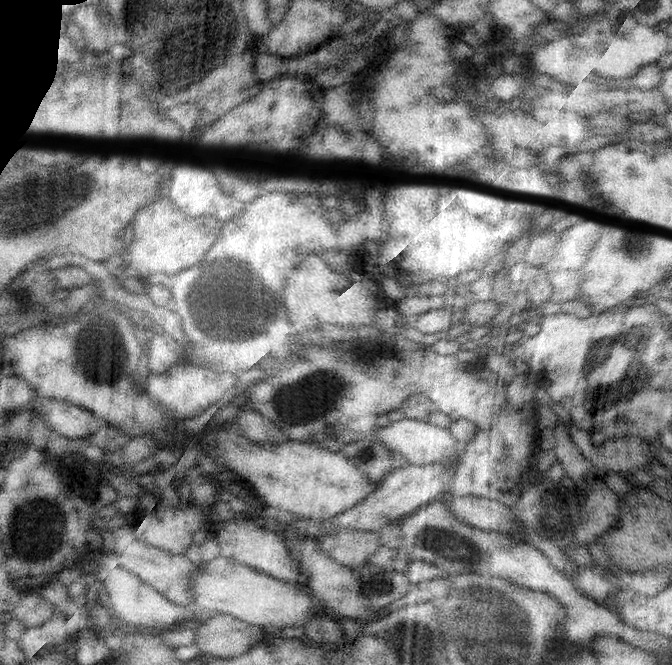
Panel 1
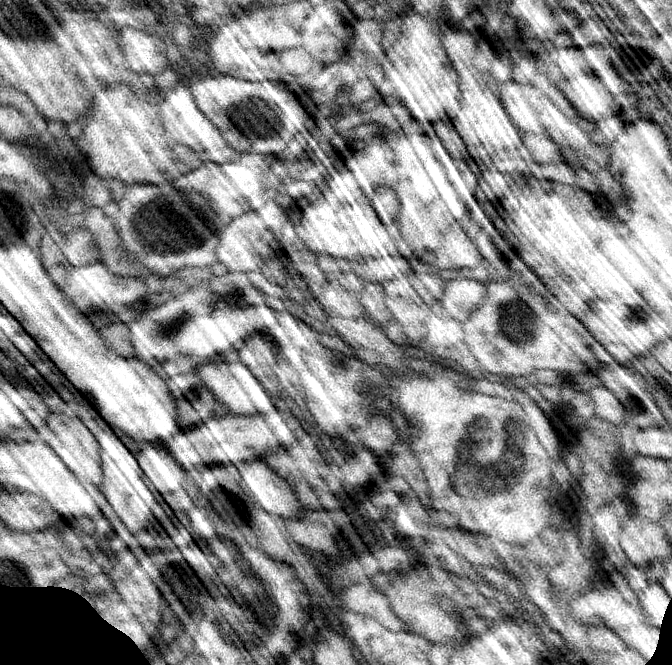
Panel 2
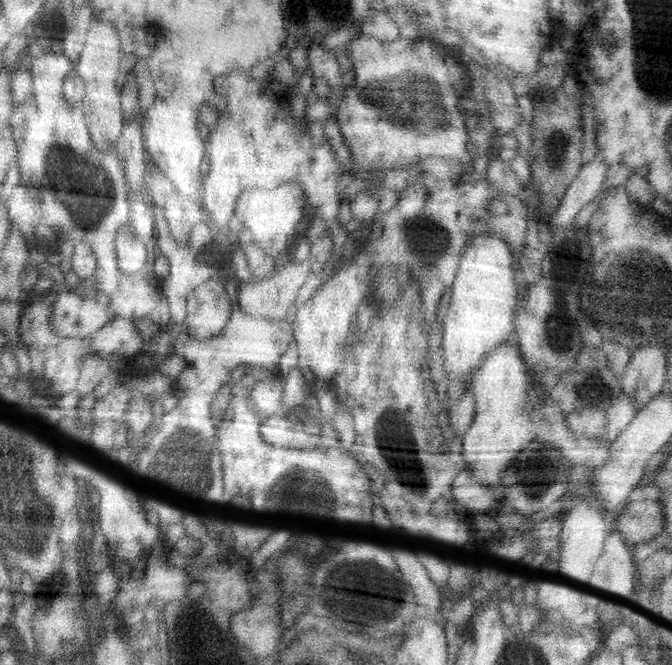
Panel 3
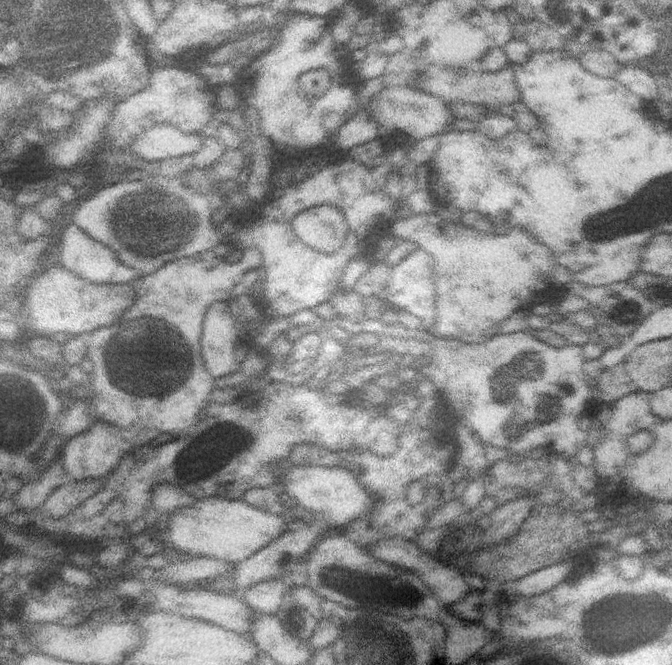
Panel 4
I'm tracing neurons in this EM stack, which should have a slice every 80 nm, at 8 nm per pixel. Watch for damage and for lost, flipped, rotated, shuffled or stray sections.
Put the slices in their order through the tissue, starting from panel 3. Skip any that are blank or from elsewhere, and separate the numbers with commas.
3, 4, 1, 2

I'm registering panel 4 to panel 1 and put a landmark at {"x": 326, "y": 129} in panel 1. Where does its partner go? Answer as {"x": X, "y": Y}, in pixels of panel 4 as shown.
{"x": 220, "y": 120}

